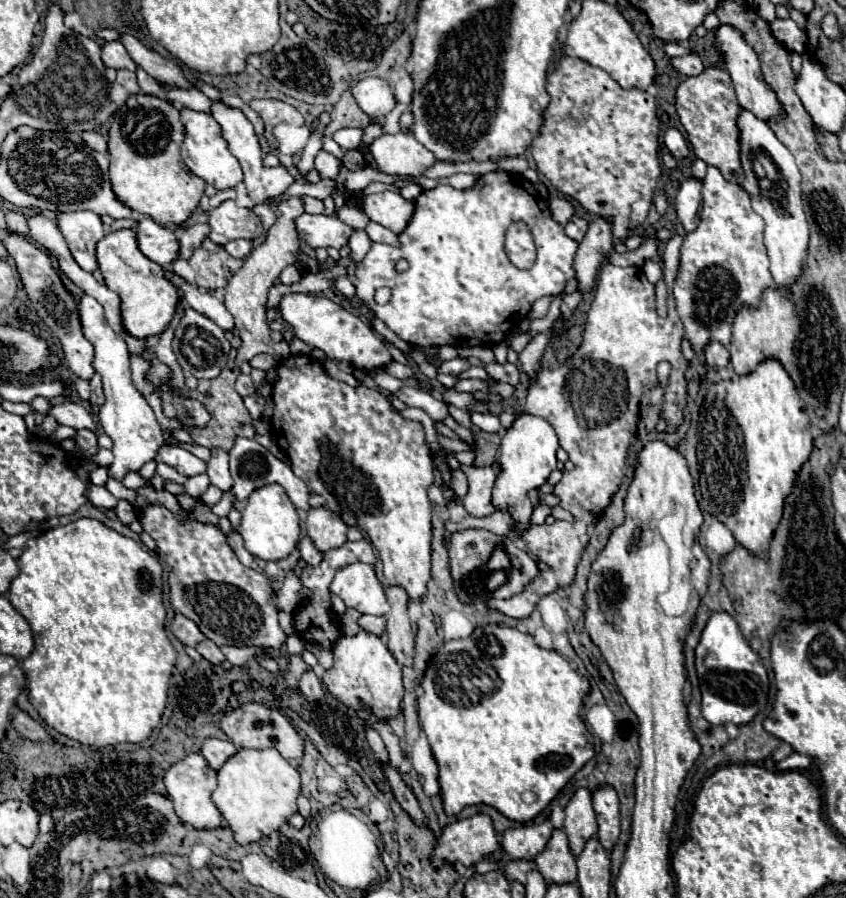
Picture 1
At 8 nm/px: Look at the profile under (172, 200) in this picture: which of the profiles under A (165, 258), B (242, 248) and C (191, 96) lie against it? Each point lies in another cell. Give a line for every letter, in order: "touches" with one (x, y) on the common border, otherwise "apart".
A: touches (155, 221)
B: apart
C: touches (174, 105)

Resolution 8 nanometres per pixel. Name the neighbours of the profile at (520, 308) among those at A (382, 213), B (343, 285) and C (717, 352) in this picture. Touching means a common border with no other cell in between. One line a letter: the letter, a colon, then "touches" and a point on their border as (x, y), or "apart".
A: touches (410, 218)
B: touches (354, 286)
C: apart

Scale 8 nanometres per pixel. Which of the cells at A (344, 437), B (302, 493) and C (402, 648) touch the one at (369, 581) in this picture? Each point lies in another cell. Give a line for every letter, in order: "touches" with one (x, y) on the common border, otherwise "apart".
A: touches (378, 579)
B: apart
C: touches (386, 601)

